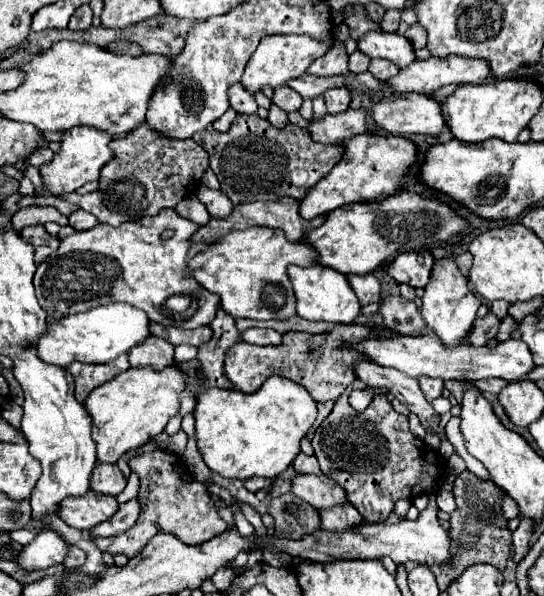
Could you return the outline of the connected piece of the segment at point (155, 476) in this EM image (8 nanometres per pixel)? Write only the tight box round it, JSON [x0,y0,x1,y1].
[91,450,227,558]

